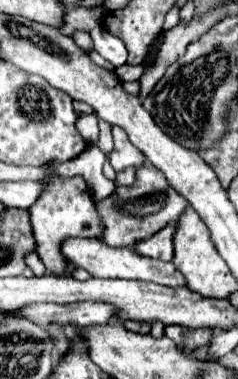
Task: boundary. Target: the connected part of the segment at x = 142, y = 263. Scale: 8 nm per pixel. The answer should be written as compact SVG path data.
M68 239L62 245L62 253L64 257L76 265L86 269L92 277L106 277L106 279L138 279L138 281L150 281L150 283L158 283L158 285L166 285L166 287L184 287L186 279L184 275L174 267L174 263L164 263L164 261L156 261L156 259L148 259L144 255L138 255L134 249L130 247L110 247L100 239Z

